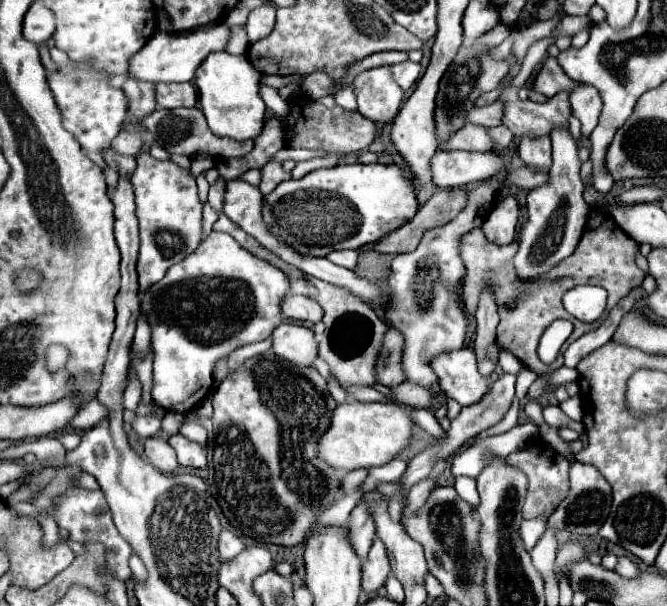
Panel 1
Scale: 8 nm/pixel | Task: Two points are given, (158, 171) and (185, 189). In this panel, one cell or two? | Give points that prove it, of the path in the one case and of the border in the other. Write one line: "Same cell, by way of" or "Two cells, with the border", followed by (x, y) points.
Same cell, by way of (170, 196)

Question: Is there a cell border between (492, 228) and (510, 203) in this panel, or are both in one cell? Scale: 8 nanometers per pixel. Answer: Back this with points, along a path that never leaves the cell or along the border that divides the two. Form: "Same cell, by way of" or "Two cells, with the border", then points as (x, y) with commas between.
Same cell, by way of (503, 216)

